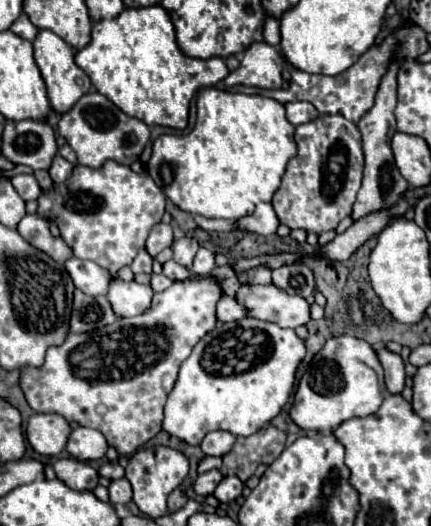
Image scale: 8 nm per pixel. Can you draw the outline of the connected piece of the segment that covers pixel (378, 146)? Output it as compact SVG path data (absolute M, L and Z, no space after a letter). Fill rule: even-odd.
M391 60L391 64L387 66L387 72L381 78L381 84L377 88L375 94L375 104L371 106L371 110L367 110L367 114L357 122L357 128L361 130L361 142L363 142L363 154L365 154L365 170L363 170L363 186L357 192L357 202L353 206L353 220L359 220L361 216L381 210L381 208L389 208L393 206L399 196L409 188L407 180L399 174L395 160L393 160L393 150L391 150L391 138L397 132L395 130L395 104L397 104L397 72L401 68L403 60Z

